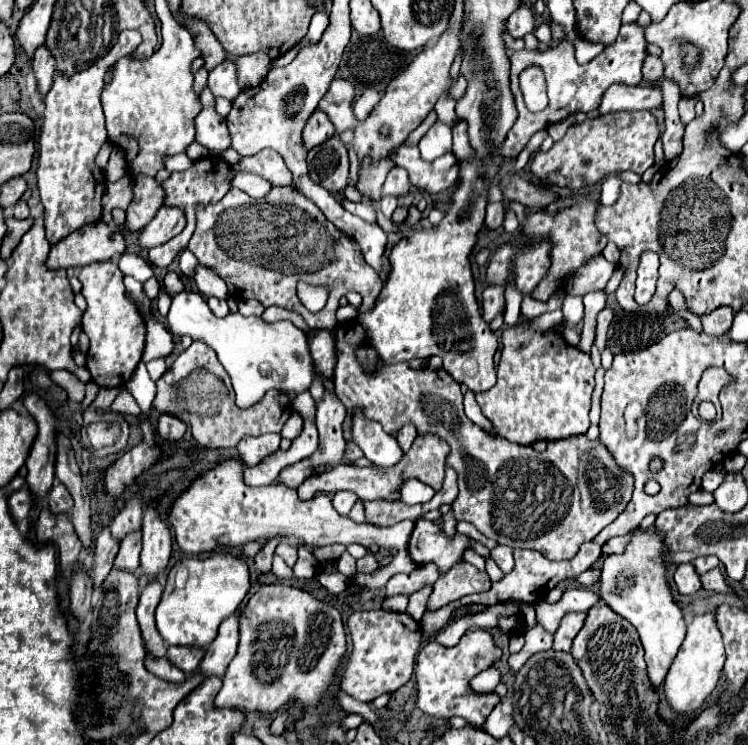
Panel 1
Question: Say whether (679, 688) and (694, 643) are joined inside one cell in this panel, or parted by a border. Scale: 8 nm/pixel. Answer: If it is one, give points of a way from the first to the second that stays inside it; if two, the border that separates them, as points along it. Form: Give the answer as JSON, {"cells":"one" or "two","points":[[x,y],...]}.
{"cells":"one","points":[[689,665]]}

